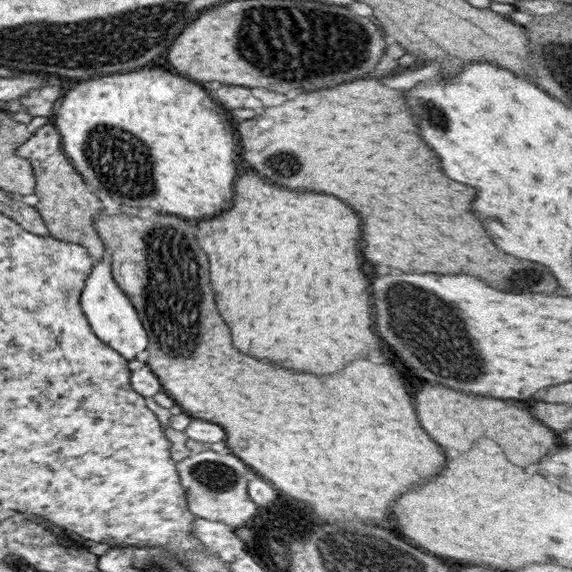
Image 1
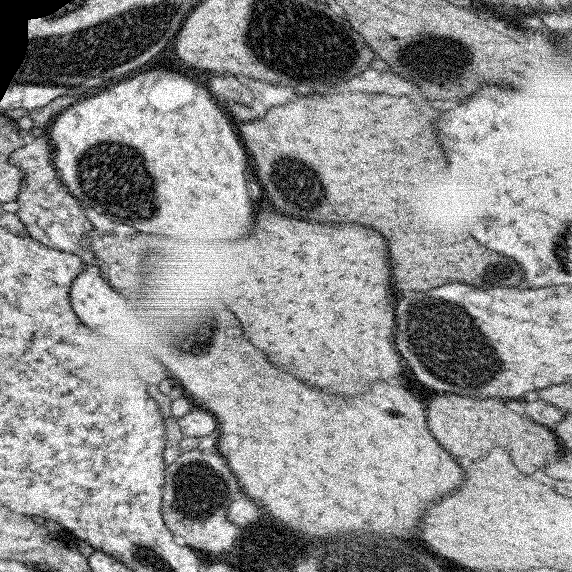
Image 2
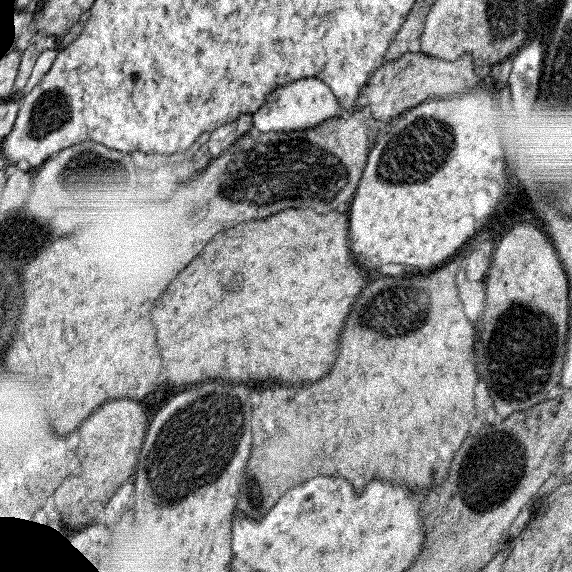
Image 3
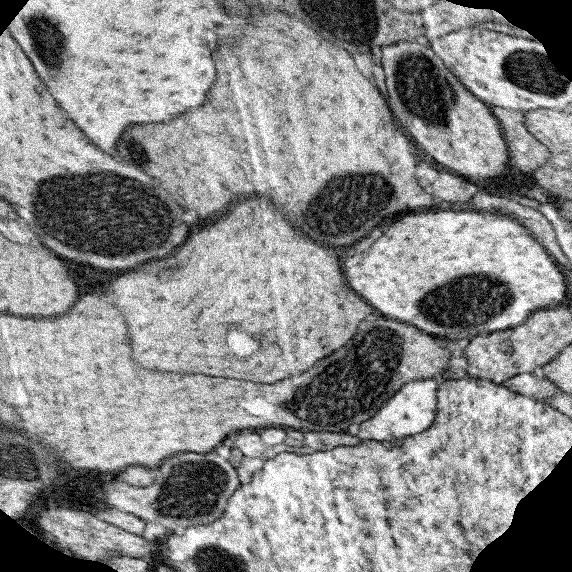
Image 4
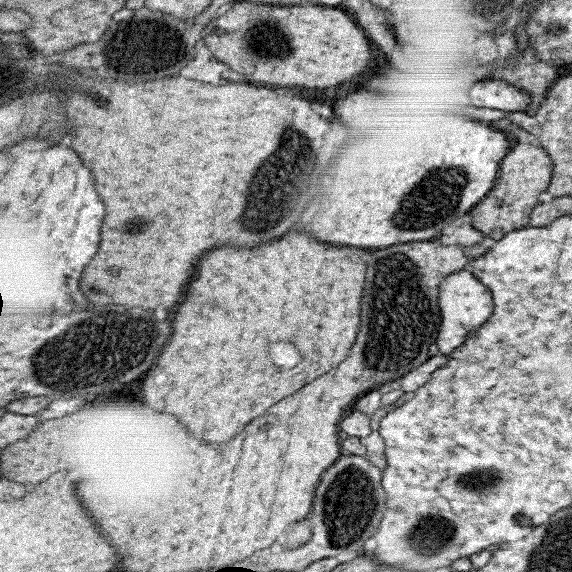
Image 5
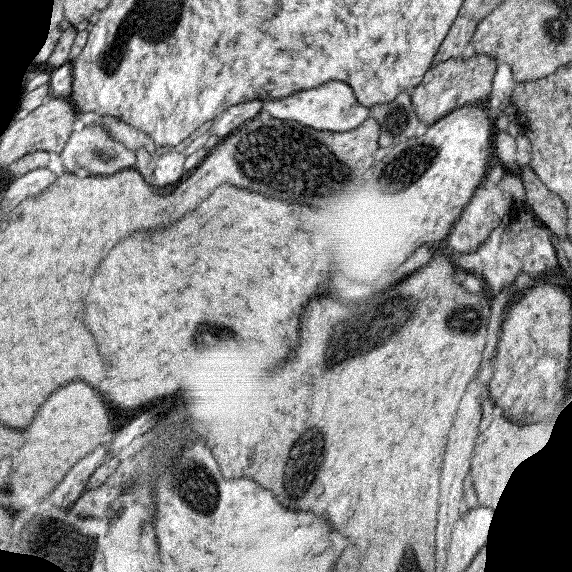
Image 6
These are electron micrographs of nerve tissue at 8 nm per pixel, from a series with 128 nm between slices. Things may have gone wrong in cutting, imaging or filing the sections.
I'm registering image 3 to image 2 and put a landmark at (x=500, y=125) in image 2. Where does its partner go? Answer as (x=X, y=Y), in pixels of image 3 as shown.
(x=406, y=522)

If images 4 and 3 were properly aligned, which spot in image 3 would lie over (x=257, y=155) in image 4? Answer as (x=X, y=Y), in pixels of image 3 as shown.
(x=335, y=405)

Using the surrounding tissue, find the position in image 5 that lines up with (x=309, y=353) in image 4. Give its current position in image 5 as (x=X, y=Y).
(x=342, y=316)

